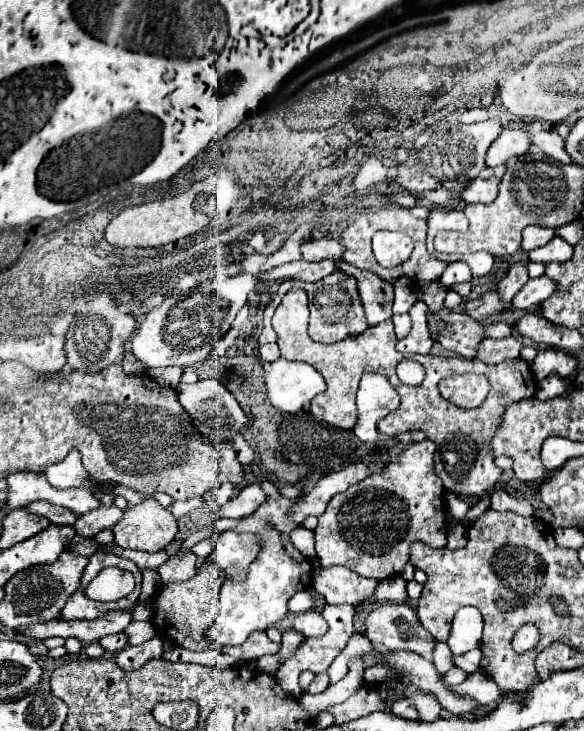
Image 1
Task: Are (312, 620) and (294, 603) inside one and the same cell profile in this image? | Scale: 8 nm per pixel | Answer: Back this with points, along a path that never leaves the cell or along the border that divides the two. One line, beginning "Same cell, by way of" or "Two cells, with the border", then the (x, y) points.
Two cells, with the border (294, 616), (315, 608), (316, 601), (318, 599), (324, 599)

